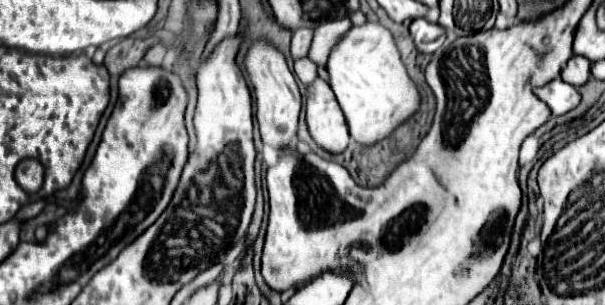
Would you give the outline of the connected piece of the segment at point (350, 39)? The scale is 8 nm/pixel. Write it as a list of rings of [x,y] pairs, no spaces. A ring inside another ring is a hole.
[[[379,23],[353,27],[333,49],[327,71],[331,75],[331,89],[347,119],[349,133],[363,147],[387,139],[399,125],[419,111],[419,89],[407,75],[393,35]]]

